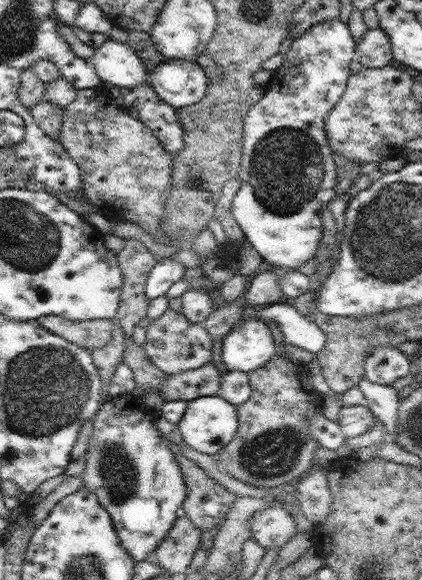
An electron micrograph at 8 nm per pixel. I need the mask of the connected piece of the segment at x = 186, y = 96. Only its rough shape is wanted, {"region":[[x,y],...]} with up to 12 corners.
{"region":[[164,60],[148,83],[175,110],[201,102],[197,63]]}

